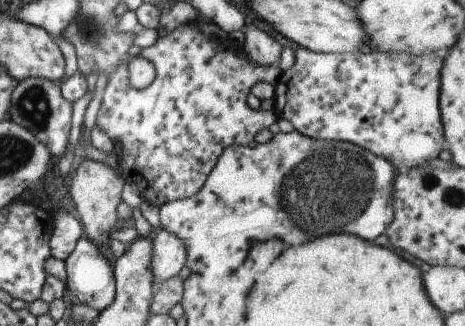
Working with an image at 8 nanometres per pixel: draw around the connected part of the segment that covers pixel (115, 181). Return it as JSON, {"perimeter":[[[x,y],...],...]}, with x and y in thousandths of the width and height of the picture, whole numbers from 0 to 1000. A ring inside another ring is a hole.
{"perimeter":[[[198,488],[172,494],[163,537],[153,543],[146,586],[170,653],[168,675],[183,712],[181,721],[211,758],[222,739],[241,733],[241,706],[262,681],[254,666],[254,626],[262,617],[260,586],[269,558],[252,521],[241,521],[226,500]]]}

